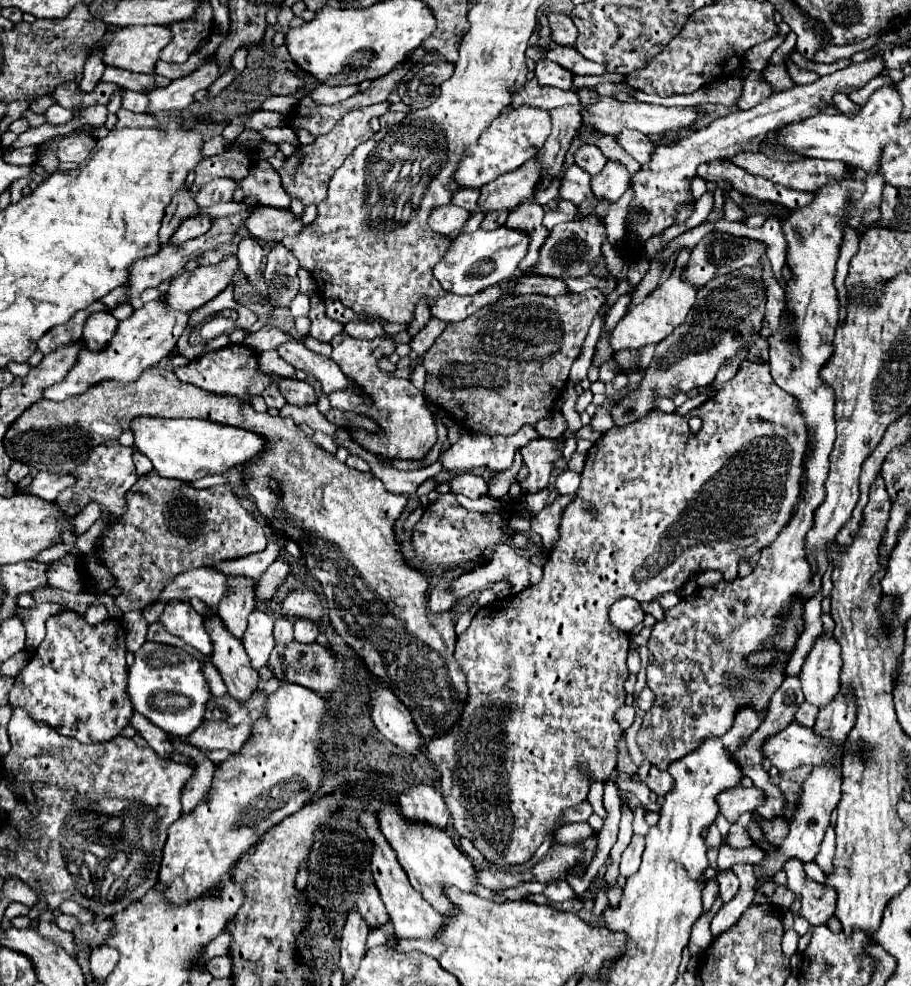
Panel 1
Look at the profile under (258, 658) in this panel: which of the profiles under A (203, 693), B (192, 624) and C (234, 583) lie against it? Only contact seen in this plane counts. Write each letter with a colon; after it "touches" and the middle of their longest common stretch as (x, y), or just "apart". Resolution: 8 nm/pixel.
A: apart
B: apart
C: touches (246, 624)

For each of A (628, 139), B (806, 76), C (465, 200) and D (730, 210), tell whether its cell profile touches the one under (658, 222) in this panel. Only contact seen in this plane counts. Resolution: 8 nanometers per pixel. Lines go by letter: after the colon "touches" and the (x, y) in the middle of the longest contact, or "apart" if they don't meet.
A: touches (650, 157)
B: touches (807, 83)
C: apart
D: apart

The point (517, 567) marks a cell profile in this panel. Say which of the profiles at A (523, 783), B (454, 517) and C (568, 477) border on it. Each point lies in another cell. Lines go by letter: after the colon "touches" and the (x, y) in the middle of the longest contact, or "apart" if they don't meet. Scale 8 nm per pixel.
A: touches (521, 590)
B: touches (508, 543)
C: apart

